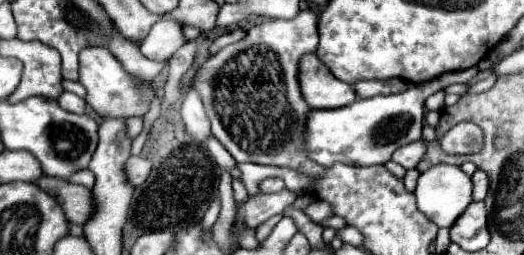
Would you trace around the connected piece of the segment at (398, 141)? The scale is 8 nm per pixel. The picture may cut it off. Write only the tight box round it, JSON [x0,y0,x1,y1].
[307,67,478,166]

